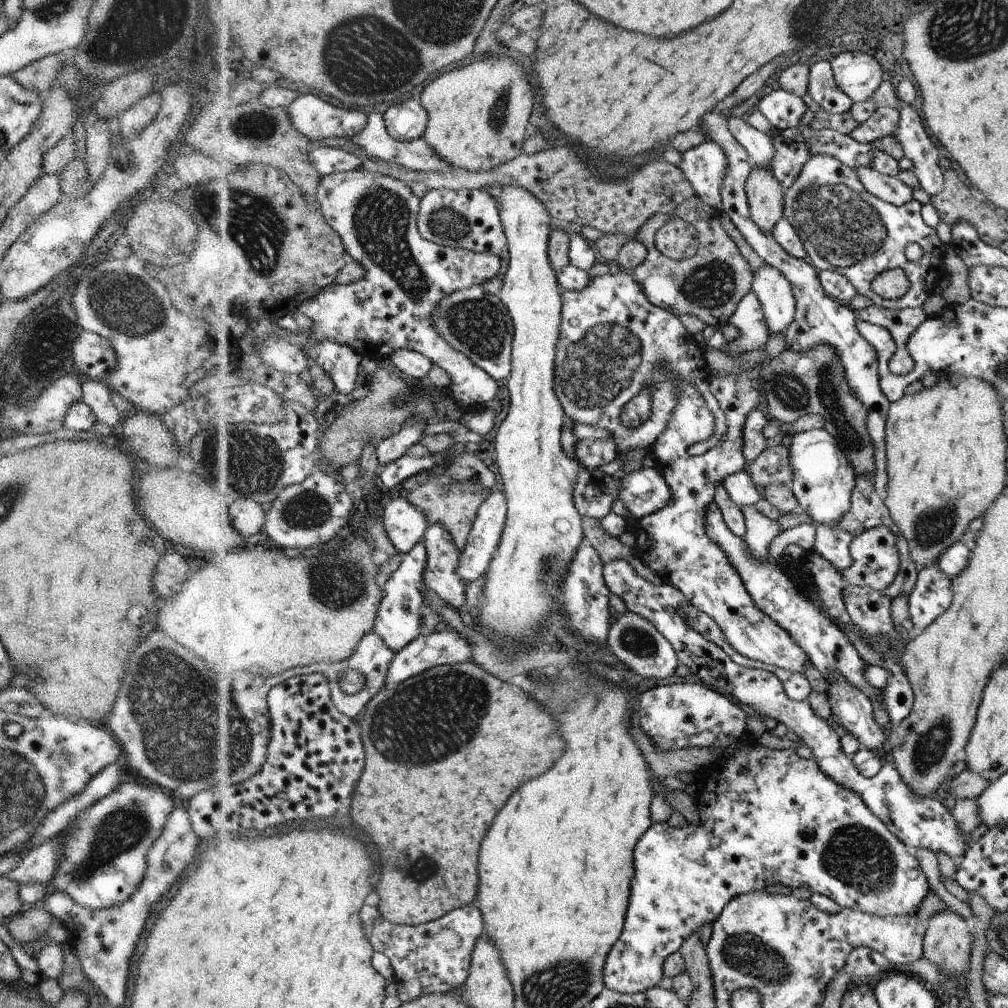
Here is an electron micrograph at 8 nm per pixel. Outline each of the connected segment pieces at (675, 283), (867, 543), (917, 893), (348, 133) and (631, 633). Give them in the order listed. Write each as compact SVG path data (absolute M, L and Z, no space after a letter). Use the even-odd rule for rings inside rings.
M695 194L692 198L684 200L682 206L678 206L678 216L696 222L694 228L698 228L696 230L700 241L696 254L692 258L678 261L663 255L656 248L656 232L662 228L662 214L656 213L647 219L637 232L636 239L644 244L647 255L644 262L632 272L645 288L645 294L654 306L661 306L678 316L694 314L708 326L722 327L729 322L738 305L751 291L752 272L748 268L748 262L740 256L734 240L720 226L720 212L717 209L702 202Z
M878 525L876 528L859 534L850 543L849 551L850 556L852 556L852 564L841 572L844 584L884 590L884 588L888 588L894 582L900 564L898 540L886 526Z
M756 746L742 748L740 752L732 752L726 758L726 766L718 772L716 766L710 765L698 774L695 785L690 788L690 792L695 798L696 808L701 809L701 818L698 824L689 824L676 828L668 822L650 825L650 834L638 842L638 850L634 850L634 866L638 866L638 878L634 878L634 894L630 894L630 914L626 914L626 934L618 938L618 946L610 952L610 962L606 962L606 988L618 992L618 994L641 993L649 988L656 987L665 976L664 964L670 956L676 953L686 941L686 938L699 931L704 924L712 924L721 916L725 910L725 905L734 897L742 894L760 891L770 884L783 884L790 888L807 888L812 893L820 893L840 906L852 910L859 910L868 914L885 916L917 916L918 908L922 900L931 891L928 878L920 868L915 851L902 842L866 806L865 799L857 791L848 790L845 786L838 786L834 779L825 773L814 760L804 760L800 758L794 749L774 750L770 756L760 760L760 776L756 778L758 762L756 762Z
M313 94L300 96L289 106L294 126L313 141L325 138L349 138L362 134L370 126L371 114L334 106Z
M630 611L617 615L613 628L609 632L608 648L614 653L631 672L636 672L644 678L656 678L664 680L674 675L676 667L679 665L677 651L670 644L669 639L656 630L651 622L642 618L640 614Z

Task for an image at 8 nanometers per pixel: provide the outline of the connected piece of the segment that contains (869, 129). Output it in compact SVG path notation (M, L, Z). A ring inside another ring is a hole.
M877 107L874 114L849 135L859 143L865 144L871 144L889 135L894 136L898 130L899 120L903 116L904 111L899 111L896 107Z

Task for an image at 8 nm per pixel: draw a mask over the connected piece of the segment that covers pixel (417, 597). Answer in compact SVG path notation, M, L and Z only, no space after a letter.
M423 540L412 552L403 556L399 569L385 583L385 597L378 612L374 631L395 652L401 653L409 644L426 634L422 628L422 618L426 609L426 570L429 568L429 550Z

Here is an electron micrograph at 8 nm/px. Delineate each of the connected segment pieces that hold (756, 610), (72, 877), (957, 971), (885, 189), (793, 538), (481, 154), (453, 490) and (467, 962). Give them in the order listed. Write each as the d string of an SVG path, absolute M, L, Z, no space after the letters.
M666 370L666 376L670 382L674 382L678 386L678 404L674 406L674 412L672 412L668 426L663 430L660 438L656 440L651 451L656 456L656 466L659 467L668 486L670 486L672 500L669 500L669 503L662 510L658 509L640 519L640 532L642 533L638 537L637 546L642 552L644 563L660 576L661 582L677 587L686 596L687 601L698 610L711 616L712 620L720 626L726 642L730 642L730 646L738 654L742 654L744 658L750 658L750 660L760 661L776 666L776 668L782 668L782 670L790 670L790 672L804 675L806 668L811 664L809 656L785 627L782 627L780 623L770 618L765 611L757 606L749 595L749 591L746 590L744 580L738 574L736 567L730 562L722 547L714 544L713 539L709 537L708 528L705 526L708 507L712 502L715 502L716 484L722 483L729 475L744 470L744 464L746 464L744 462L745 422L748 420L749 414L760 404L760 392L754 388L755 384L752 384L752 380L750 380L751 370L738 370L736 374L723 372L720 376L710 379L710 392L714 394L714 398L726 415L728 429L726 436L718 442L717 446L698 456L688 454L687 447L706 442L714 434L714 428L716 428L714 416L708 410L700 392L692 384L678 380L668 370Z
M122 782L108 796L82 810L65 829L64 854L49 893L66 892L74 902L88 908L124 904L146 874L146 854L164 830L178 801L169 792L149 784Z
M952 909L934 914L925 930L924 953L930 964L962 981L968 973L973 944L971 923Z
M862 166L856 171L866 188L894 206L904 206L913 199L913 189L908 188L900 179L878 173L872 166Z
M800 524L794 528L788 528L772 539L768 545L768 556L777 561L788 545L800 546L802 550L809 553L816 544L817 530L814 524Z
M503 49L501 54L494 54L492 58L482 58L482 60L478 60L478 62L468 62L468 66L464 66L464 68L462 68L462 64L460 64L460 68L455 66L446 70L438 76L438 78L426 88L426 92L422 94L421 101L428 109L430 115L430 124L428 124L428 130L424 136L426 142L430 142L430 146L434 146L434 150L438 150L438 154L440 154L446 162L450 162L452 167L464 168L464 170L470 172L497 169L500 165L505 165L507 162L510 162L510 160L520 152L520 148L523 148L522 144L525 144L524 140L526 140L526 138L524 138L524 134L526 134L526 128L528 128L532 104L534 104L534 100L532 100L532 84L528 84L528 82L524 80L524 68L526 68L526 70L529 70L529 68L528 65L520 66L515 58L506 56L505 52Z
M460 448L460 452L443 471L439 471L433 479L407 495L416 506L426 511L430 526L436 526L436 524L446 526L463 551L466 550L470 534L472 534L477 513L495 491L494 486L496 486L496 478L488 470L488 466L478 458L478 455Z
M474 903L421 925L392 922L372 904L366 904L362 918L365 920L366 934L375 950L387 954L398 972L398 997L404 1003L417 1001L428 994L459 992L465 986L472 965L473 949L485 926L484 915Z

